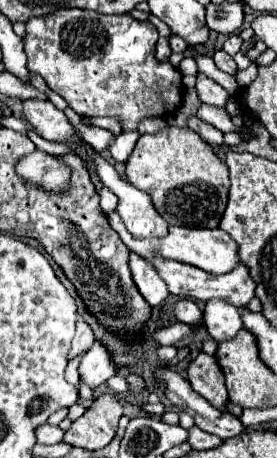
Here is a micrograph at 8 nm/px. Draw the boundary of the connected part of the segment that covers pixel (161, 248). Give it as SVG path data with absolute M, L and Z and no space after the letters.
M116 212L108 214L110 226L118 232L120 240L136 254L146 256L146 258L164 258L164 260L176 260L176 262L184 262L184 264L192 264L198 266L202 270L208 270L212 274L224 274L230 272L230 268L234 268L240 260L236 256L236 242L230 240L230 234L224 232L222 228L186 228L186 226L170 226L168 234L162 238L146 238L146 240L136 240L124 226L122 220Z

